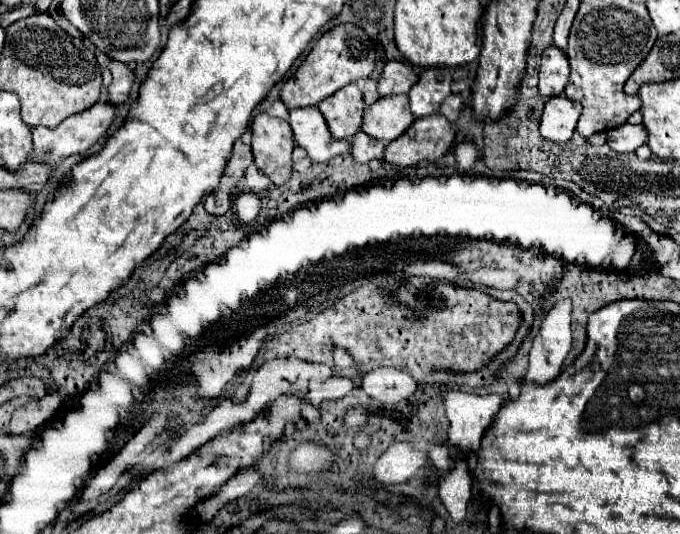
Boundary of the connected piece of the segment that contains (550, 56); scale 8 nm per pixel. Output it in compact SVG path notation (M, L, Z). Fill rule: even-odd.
M556 45L546 47L542 53L542 63L540 63L540 83L538 83L540 93L544 97L562 95L564 85L568 83L568 77L570 77L568 55Z

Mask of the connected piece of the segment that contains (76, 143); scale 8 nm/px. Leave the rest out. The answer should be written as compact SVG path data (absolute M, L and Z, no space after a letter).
M102 99L96 105L92 105L92 109L86 109L84 113L78 113L76 117L68 117L56 129L44 129L44 127L32 129L34 151L32 151L30 161L56 165L56 163L60 163L62 159L66 159L70 155L84 153L88 147L92 147L100 137L104 137L108 133L108 127L114 123L114 119L116 119L116 105Z

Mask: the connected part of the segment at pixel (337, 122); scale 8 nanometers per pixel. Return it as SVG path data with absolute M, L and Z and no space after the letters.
M356 83L346 85L340 93L328 97L328 101L320 101L318 109L322 111L334 139L348 139L362 127L364 99Z

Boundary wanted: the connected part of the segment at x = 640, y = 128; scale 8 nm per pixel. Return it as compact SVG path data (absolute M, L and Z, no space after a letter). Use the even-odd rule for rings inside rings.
M624 123L608 131L606 135L608 135L608 145L618 153L634 153L638 147L642 147L648 141L648 131L642 123L640 125Z

